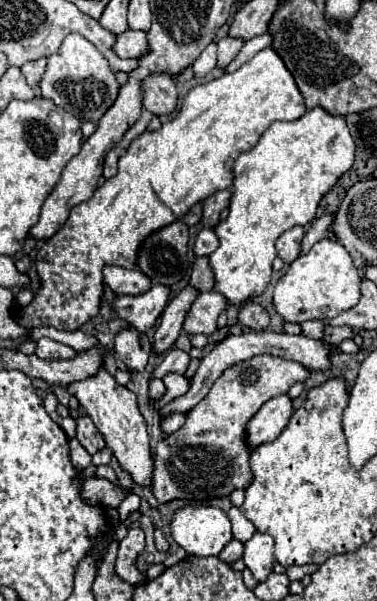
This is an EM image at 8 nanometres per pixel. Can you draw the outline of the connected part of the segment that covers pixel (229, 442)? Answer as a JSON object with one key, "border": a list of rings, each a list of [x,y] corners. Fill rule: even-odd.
{"border":[[[258,355],[238,365],[226,369],[216,383],[212,385],[210,393],[186,415],[186,423],[176,433],[164,437],[154,455],[154,481],[152,493],[160,503],[170,503],[174,499],[186,501],[210,501],[218,497],[230,497],[236,489],[248,489],[252,483],[250,471],[250,447],[246,445],[246,423],[258,413],[258,409],[272,397],[280,393],[288,393],[288,389],[296,381],[304,381],[308,377],[308,369],[296,361],[286,361],[274,355]]]}

